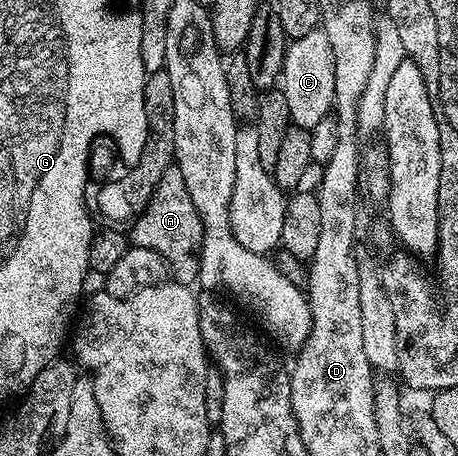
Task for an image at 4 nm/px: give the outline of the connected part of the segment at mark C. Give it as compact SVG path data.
M325 29L308 32L308 36L293 39L287 45L280 87L280 98L287 106L290 121L304 131L311 132L331 111L334 104L334 53L328 44Z

